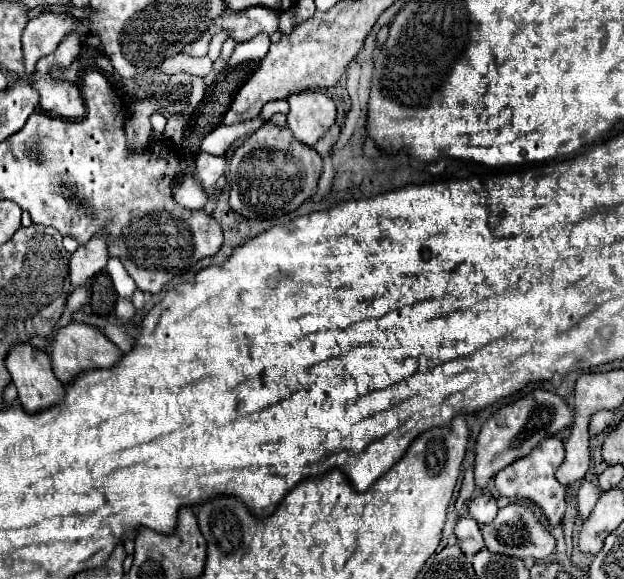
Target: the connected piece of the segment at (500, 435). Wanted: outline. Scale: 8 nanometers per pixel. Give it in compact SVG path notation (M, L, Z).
M535 389L531 393L531 397L533 399L517 399L513 403L503 405L481 427L481 433L479 433L477 445L475 445L475 484L479 485L481 489L486 487L487 481L491 477L495 477L497 471L505 469L515 459L529 455L529 451L535 449L543 439L555 435L557 431L561 431L573 423L575 411L571 411L569 403L563 397L559 397L557 393L549 393L545 389Z

